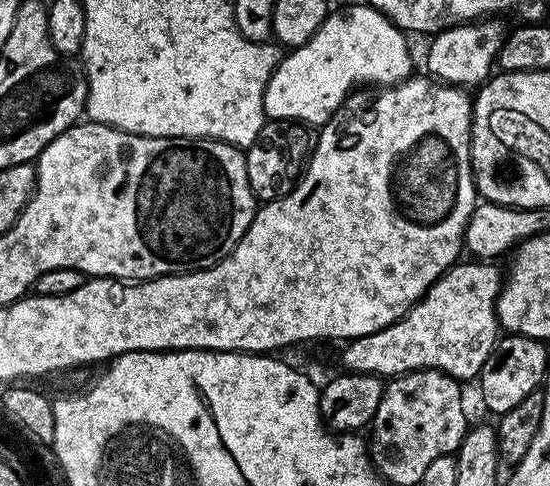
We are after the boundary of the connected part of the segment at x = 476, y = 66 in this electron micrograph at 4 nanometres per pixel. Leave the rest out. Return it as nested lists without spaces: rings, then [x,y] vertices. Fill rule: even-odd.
[[[487,16],[438,31],[429,39],[430,47],[426,50],[429,77],[459,88],[481,87],[482,83],[491,77],[498,61],[498,53],[508,33],[508,26],[505,26],[502,20],[498,16]]]

